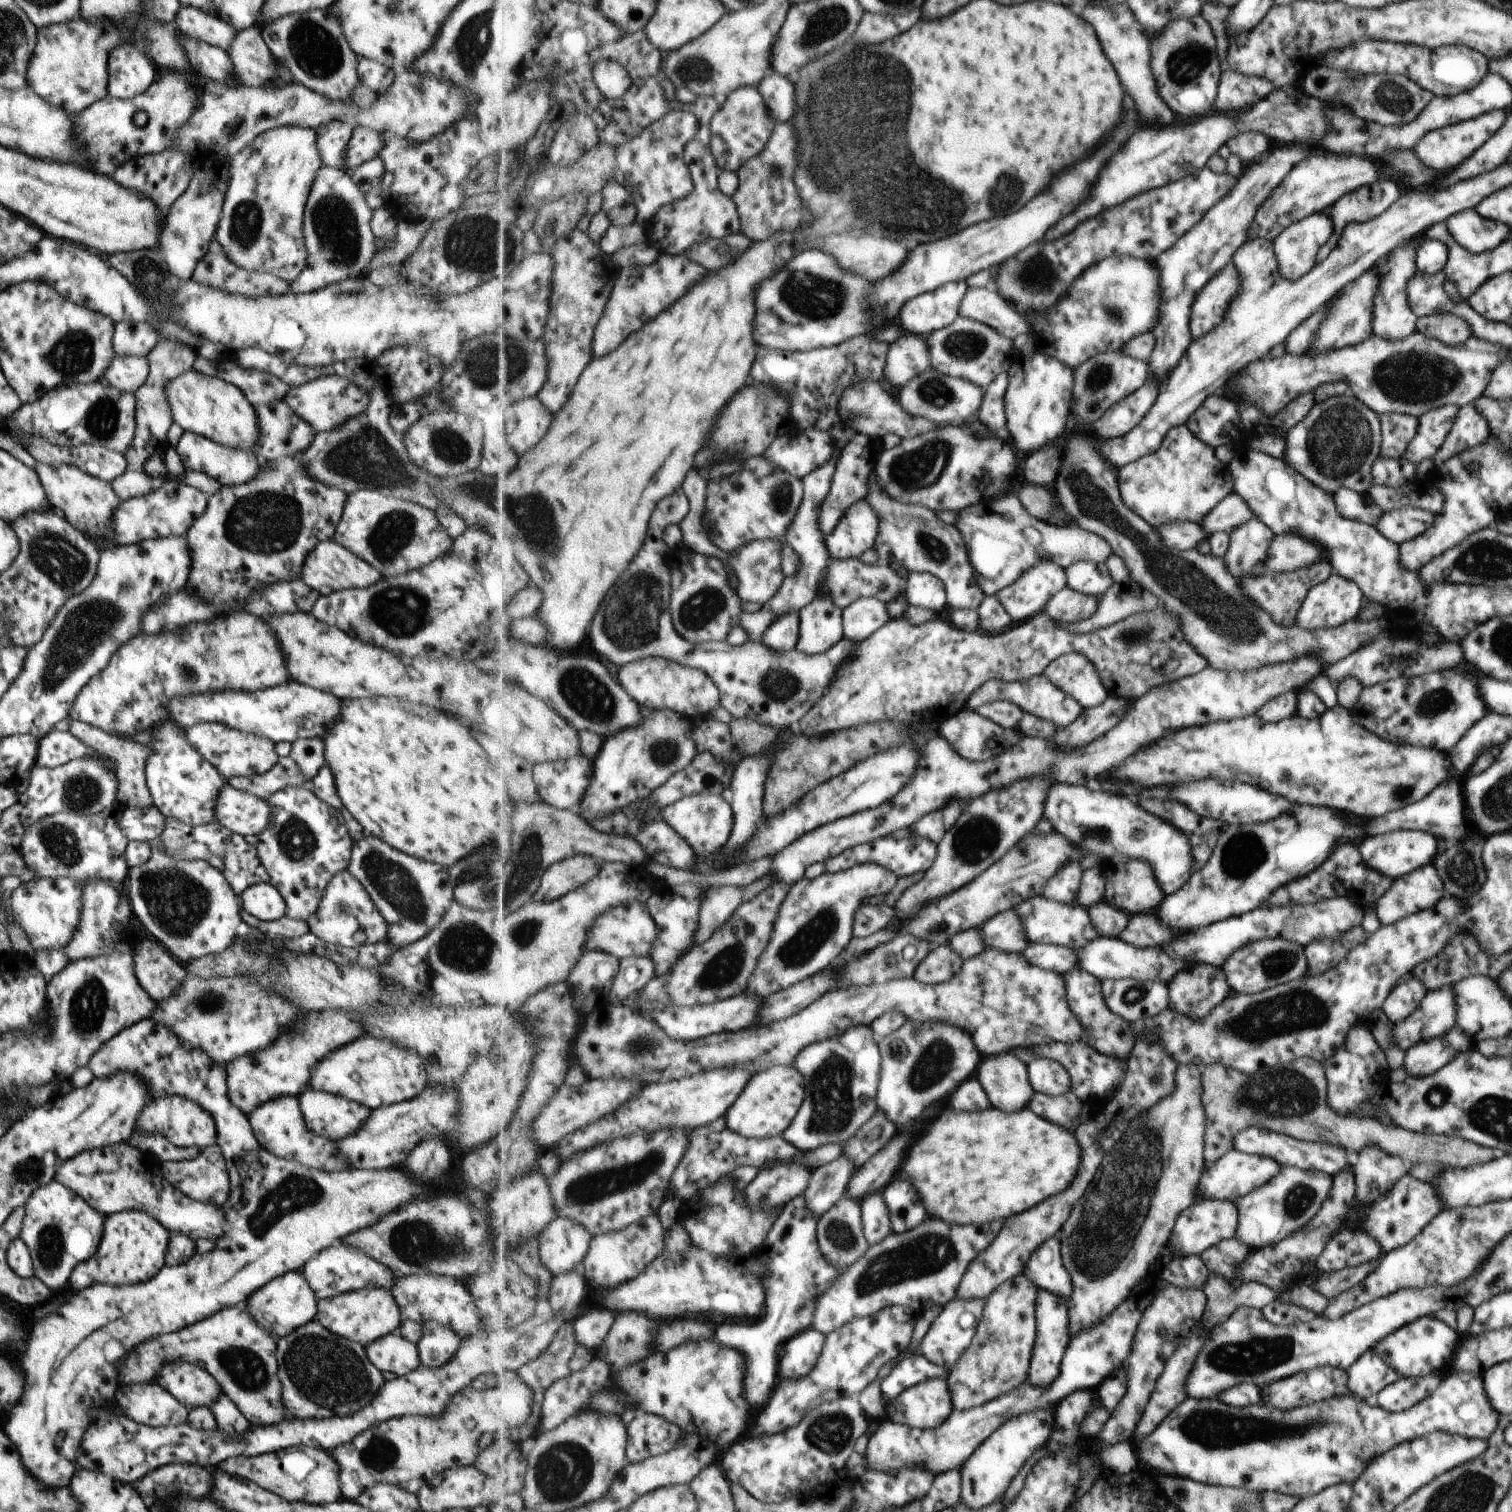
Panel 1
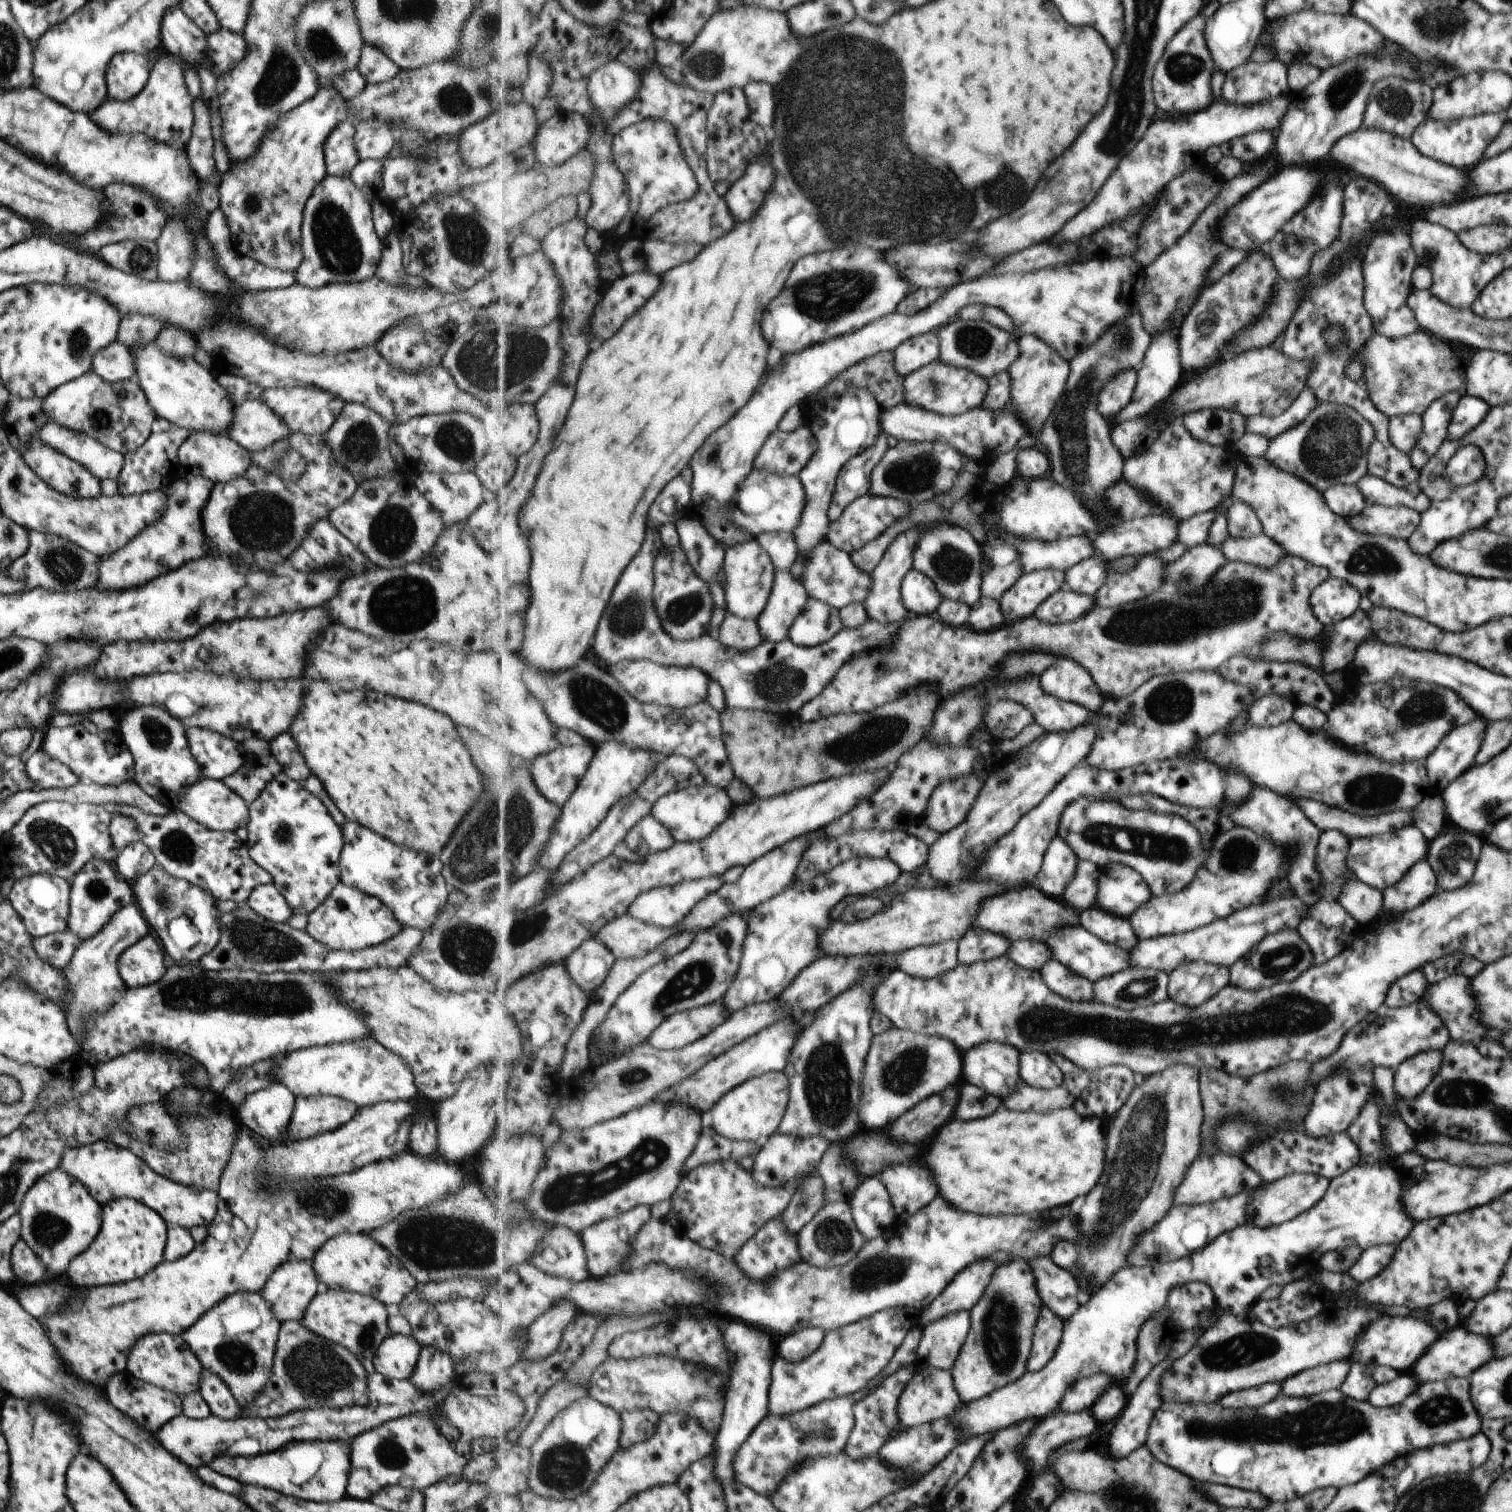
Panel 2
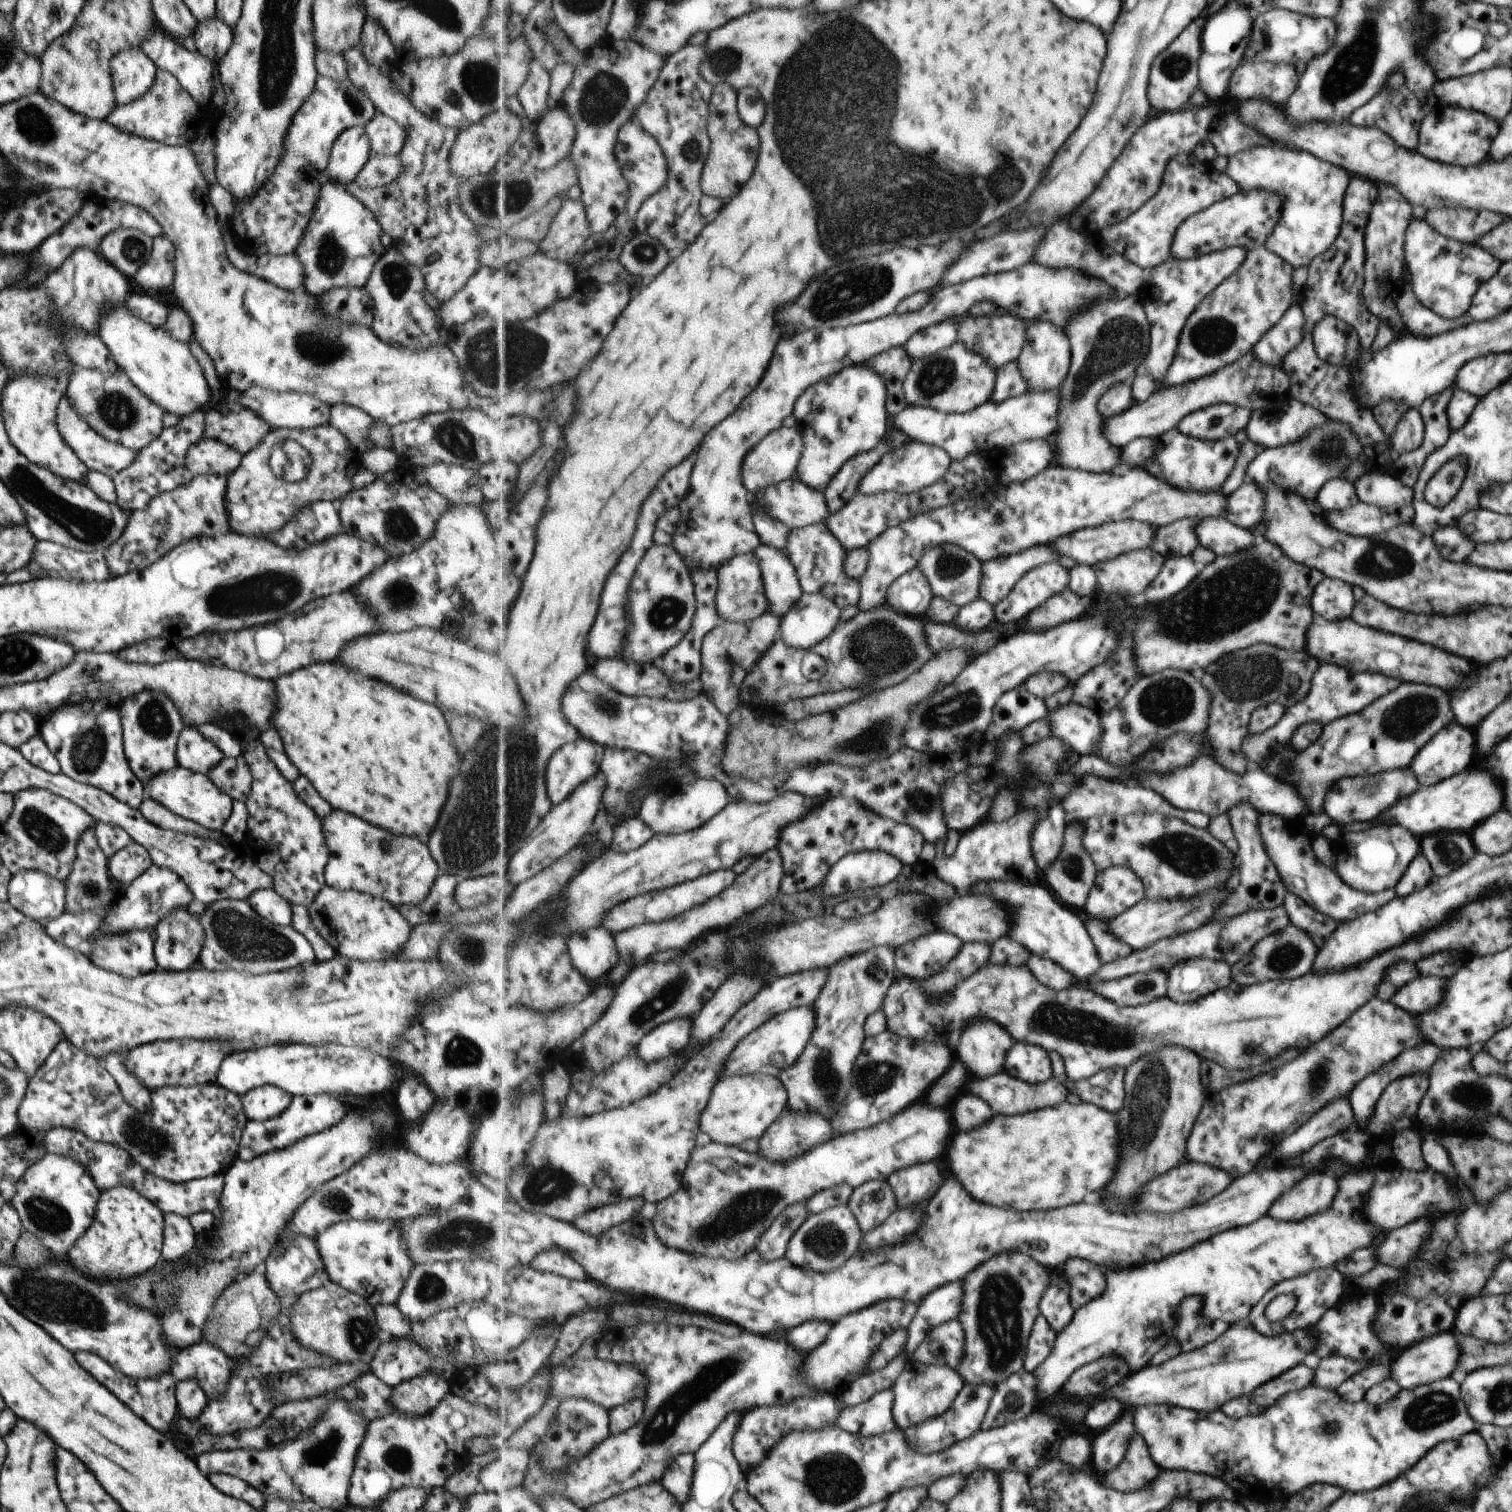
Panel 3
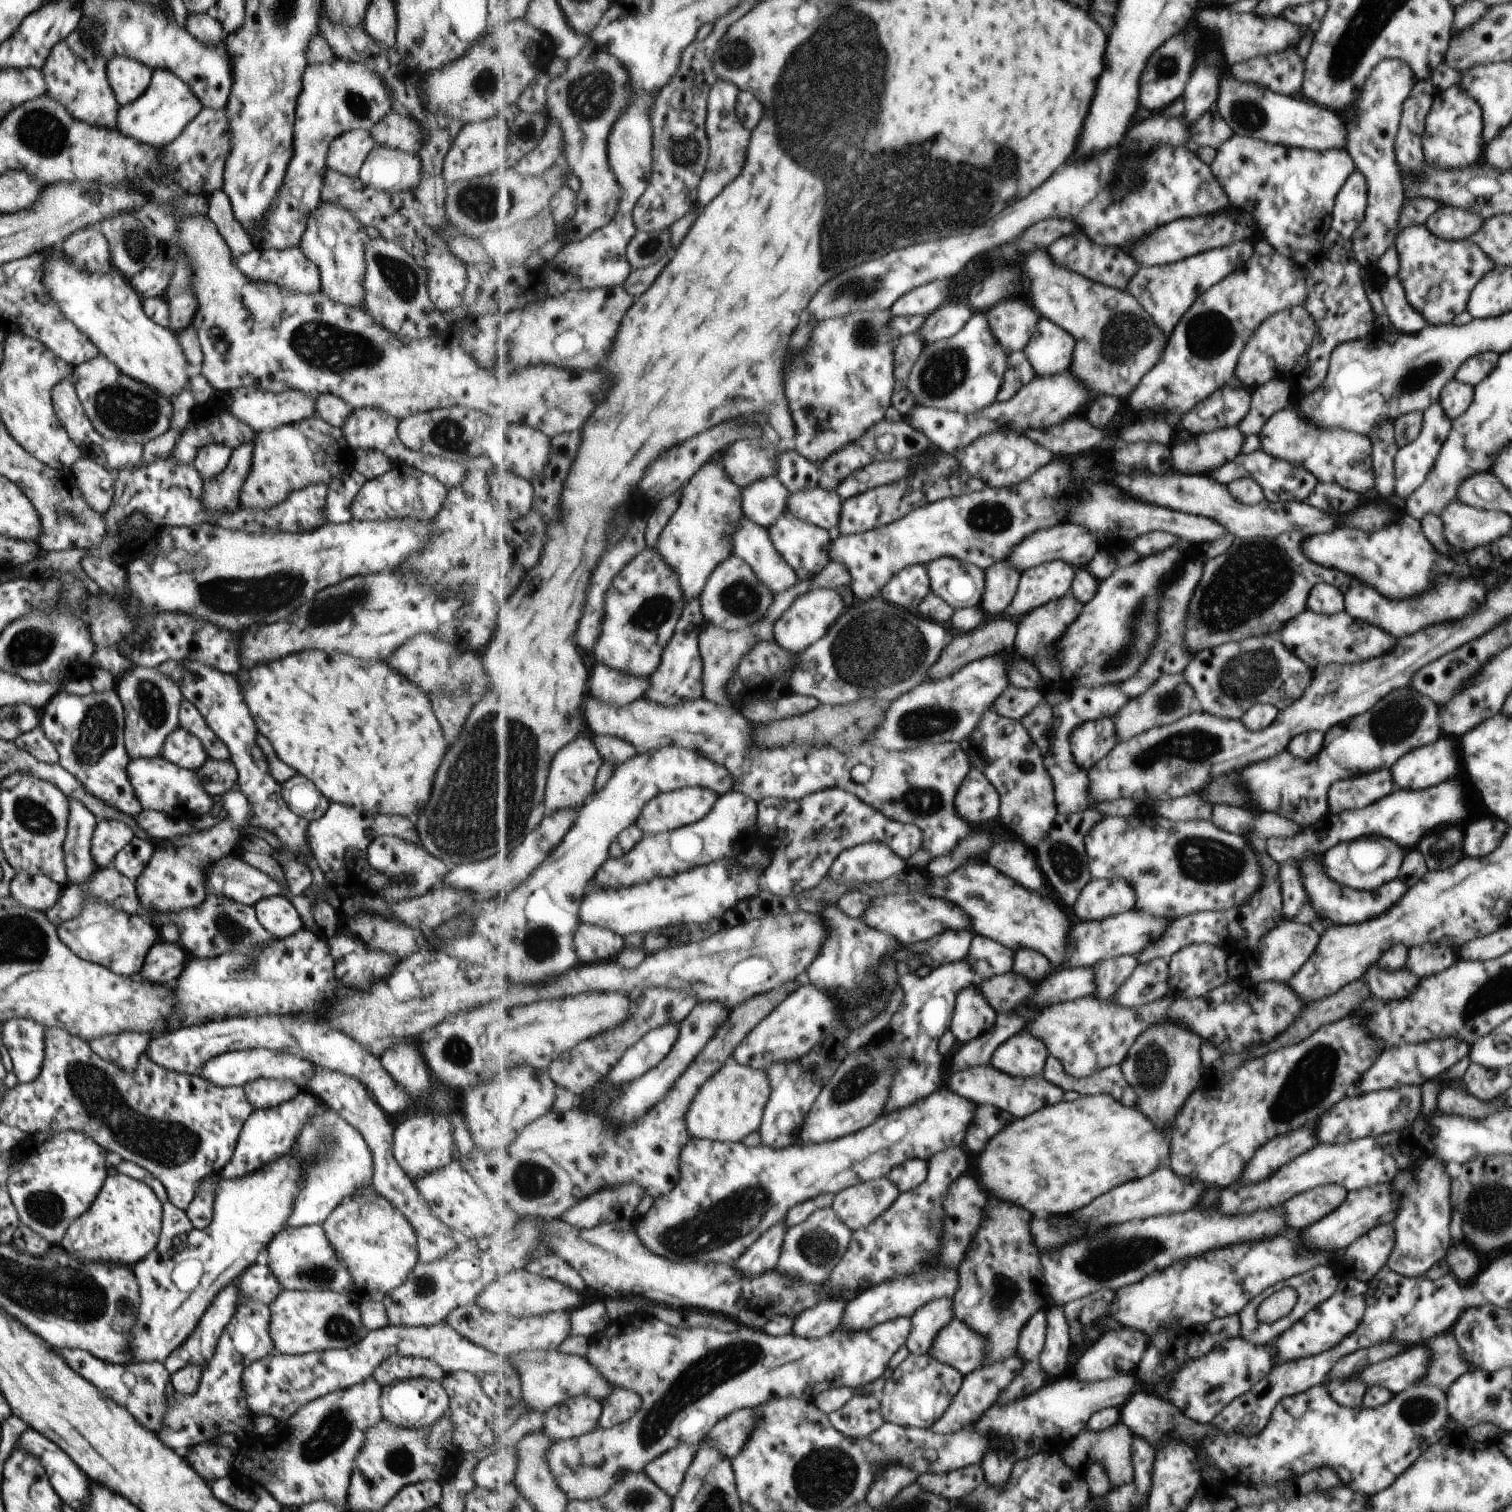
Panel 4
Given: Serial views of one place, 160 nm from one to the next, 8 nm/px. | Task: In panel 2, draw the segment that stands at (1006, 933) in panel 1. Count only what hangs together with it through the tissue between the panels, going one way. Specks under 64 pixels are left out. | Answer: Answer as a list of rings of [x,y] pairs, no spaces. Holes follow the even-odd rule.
[[[979,928],[968,931],[958,944],[960,965],[967,966],[1008,955],[1011,948],[1009,938]]]

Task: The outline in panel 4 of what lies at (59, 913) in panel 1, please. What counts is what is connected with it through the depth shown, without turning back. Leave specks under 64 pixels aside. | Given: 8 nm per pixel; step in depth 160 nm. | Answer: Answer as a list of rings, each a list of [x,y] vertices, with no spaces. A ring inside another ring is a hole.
[[[18,872],[8,885],[8,896],[24,908],[45,913],[61,897],[61,887],[45,876]]]

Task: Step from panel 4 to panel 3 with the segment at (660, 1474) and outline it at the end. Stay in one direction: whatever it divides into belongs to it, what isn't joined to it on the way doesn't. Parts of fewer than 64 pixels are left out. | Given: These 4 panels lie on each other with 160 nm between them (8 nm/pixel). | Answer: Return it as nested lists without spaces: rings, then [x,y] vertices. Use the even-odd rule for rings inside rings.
[[[683,1454],[673,1460],[673,1464],[665,1470],[665,1476],[661,1478],[662,1484],[677,1498],[681,1505],[689,1500],[694,1473],[694,1454]]]

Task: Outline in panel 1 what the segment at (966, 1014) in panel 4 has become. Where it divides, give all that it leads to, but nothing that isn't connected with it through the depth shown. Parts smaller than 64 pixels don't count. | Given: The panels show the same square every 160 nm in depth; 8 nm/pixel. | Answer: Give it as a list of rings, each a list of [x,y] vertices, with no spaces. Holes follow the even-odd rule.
[[[1013,1052],[984,1058],[975,1074],[992,1100],[992,1106],[1005,1112],[1029,1109],[1036,1096],[1028,1064]]]

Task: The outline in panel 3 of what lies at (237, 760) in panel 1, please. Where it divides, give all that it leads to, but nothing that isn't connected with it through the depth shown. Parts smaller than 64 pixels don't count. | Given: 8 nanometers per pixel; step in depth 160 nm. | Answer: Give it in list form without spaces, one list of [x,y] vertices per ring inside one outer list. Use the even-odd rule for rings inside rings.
[[[195,727],[179,730],[175,748],[175,760],[179,767],[205,775],[219,764],[221,758],[224,756],[217,746],[199,734]]]

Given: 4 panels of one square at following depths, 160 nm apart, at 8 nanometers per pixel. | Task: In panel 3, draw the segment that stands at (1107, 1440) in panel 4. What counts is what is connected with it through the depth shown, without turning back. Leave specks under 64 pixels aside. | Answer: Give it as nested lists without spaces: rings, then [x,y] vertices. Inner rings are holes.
[[[1135,1436],[1137,1440],[1133,1440],[1133,1448],[1127,1450],[1125,1459],[1119,1466],[1106,1472],[1104,1476],[1097,1476],[1094,1467],[1092,1472],[1086,1465],[1081,1467],[1082,1472],[1096,1476],[1104,1486],[1120,1492],[1137,1492],[1147,1488],[1161,1474],[1161,1468],[1151,1458],[1143,1436]]]

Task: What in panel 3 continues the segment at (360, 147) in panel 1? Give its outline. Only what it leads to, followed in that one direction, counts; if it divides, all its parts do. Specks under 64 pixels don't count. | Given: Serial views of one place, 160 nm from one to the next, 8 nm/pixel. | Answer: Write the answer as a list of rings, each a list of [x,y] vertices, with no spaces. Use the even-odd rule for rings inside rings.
[[[378,110],[363,128],[370,153],[396,156],[401,151],[405,142],[405,130]]]

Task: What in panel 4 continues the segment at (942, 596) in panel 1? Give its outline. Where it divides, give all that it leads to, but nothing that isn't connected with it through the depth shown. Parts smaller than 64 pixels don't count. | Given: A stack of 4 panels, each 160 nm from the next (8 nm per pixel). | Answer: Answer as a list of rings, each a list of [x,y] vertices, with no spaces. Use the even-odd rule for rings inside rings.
[[[917,564],[901,570],[881,593],[889,603],[916,612],[919,604],[932,592],[932,581],[928,568]]]

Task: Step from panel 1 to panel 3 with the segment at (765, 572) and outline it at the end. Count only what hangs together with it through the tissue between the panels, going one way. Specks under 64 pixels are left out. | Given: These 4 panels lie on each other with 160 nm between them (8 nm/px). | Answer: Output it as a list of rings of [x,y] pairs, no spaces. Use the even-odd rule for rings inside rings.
[[[748,553],[735,556],[732,560],[727,560],[718,569],[719,587],[717,590],[717,612],[721,620],[738,621],[739,623],[749,623],[755,621],[759,616],[763,616],[769,611],[768,594],[765,590],[764,578],[757,554]]]

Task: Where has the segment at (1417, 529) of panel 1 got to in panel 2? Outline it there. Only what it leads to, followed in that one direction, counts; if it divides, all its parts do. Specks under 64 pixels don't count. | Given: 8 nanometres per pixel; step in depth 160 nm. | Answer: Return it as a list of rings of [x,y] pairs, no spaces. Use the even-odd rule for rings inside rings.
[[[1366,505],[1359,514],[1345,518],[1355,532],[1408,539],[1417,529],[1420,516],[1407,507]]]

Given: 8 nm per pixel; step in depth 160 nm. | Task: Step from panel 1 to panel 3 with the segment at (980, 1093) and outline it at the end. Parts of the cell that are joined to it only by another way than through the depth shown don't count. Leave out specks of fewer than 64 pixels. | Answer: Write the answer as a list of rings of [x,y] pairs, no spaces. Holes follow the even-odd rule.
[[[965,1094],[955,1106],[955,1122],[963,1132],[975,1130],[987,1124],[991,1118],[993,1118],[993,1108],[983,1097]]]

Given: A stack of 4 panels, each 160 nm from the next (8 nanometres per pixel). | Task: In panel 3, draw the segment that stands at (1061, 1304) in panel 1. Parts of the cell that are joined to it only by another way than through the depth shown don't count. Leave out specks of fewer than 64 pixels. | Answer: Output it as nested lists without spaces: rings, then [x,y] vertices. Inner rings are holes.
[[[1041,1314],[1033,1327],[1028,1340],[1028,1351],[1025,1359],[1026,1370],[1033,1373],[1049,1358],[1056,1346],[1059,1333],[1052,1327],[1048,1318]]]

